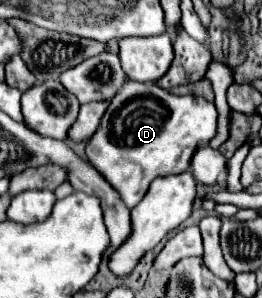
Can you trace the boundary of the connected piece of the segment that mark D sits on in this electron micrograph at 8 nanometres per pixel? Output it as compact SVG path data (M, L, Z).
M126 82L120 92L112 98L98 130L94 132L86 154L90 158L90 164L96 166L96 170L120 192L122 200L128 204L128 208L134 208L146 194L150 182L158 176L168 174L180 174L190 168L190 160L194 152L200 146L210 144L210 140L216 136L218 130L218 110L214 102L208 102L202 96L186 94L176 96L154 82Z

